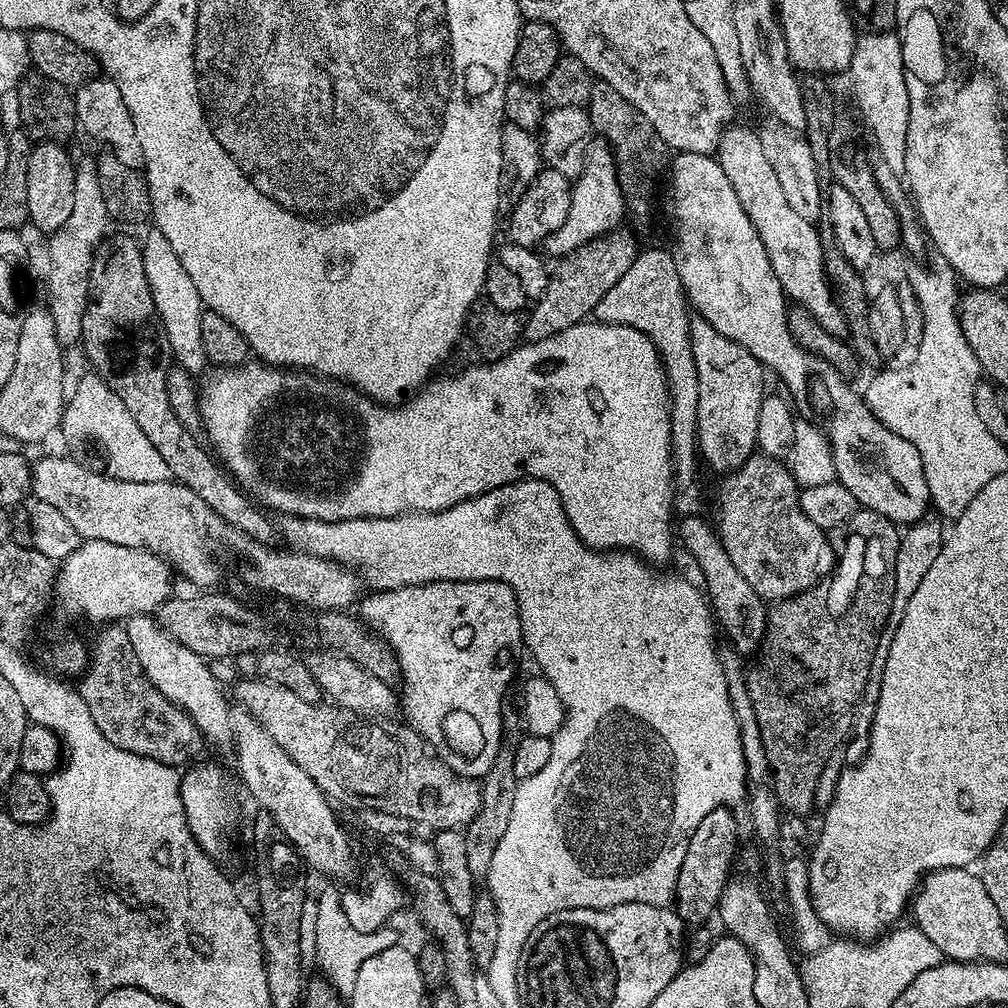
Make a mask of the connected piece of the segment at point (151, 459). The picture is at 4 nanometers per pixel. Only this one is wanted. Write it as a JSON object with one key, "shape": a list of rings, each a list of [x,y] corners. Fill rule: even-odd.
{"shape":[[[88,372],[79,378],[74,393],[65,403],[60,432],[70,440],[94,440],[104,449],[107,475],[115,479],[134,482],[156,482],[170,478],[169,467],[162,454],[151,445],[146,434],[139,429],[122,400],[96,373]]]}

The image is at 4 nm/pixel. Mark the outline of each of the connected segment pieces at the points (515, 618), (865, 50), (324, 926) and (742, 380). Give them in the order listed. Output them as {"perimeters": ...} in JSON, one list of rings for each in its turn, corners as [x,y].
{"perimeters":[[[[435,580],[413,588],[376,590],[368,595],[372,596],[359,601],[359,615],[396,656],[402,680],[404,676],[404,689],[398,692],[403,719],[450,770],[460,776],[483,778],[491,769],[502,739],[502,705],[496,701],[496,684],[513,683],[512,651],[522,644],[516,596],[497,580]]],[[[889,30],[886,32],[870,32],[861,35],[856,42],[856,49],[852,55],[852,67],[850,69],[850,77],[852,76],[852,88],[856,91],[856,100],[860,103],[860,112],[864,115],[863,123],[866,125],[868,123],[868,128],[872,131],[872,136],[876,139],[876,148],[880,153],[878,153],[879,159],[886,162],[886,166],[890,166],[890,170],[894,170],[898,174],[903,173],[904,163],[906,162],[906,130],[910,126],[910,94],[906,90],[906,78],[904,77],[904,63],[902,62],[902,50],[900,49],[900,38],[895,31]]],[[[324,892],[316,904],[316,960],[325,972],[327,979],[337,989],[351,989],[358,978],[358,970],[362,970],[362,962],[366,958],[374,958],[382,950],[393,947],[397,943],[396,932],[392,926],[379,928],[376,932],[354,930],[350,922],[346,922],[346,914],[340,905],[341,893]]],[[[692,318],[688,322],[688,338],[696,367],[698,414],[696,443],[699,455],[719,474],[736,471],[756,448],[758,410],[765,393],[760,392],[765,371],[759,360],[730,338],[718,334],[710,322]]]]}

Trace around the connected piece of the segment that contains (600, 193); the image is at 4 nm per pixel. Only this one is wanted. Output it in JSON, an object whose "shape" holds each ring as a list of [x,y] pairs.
{"shape":[[[593,143],[589,147],[584,162],[584,170],[575,177],[570,189],[569,210],[565,221],[551,232],[548,239],[542,244],[542,248],[545,248],[552,258],[565,257],[588,241],[613,231],[621,223],[619,220],[624,216],[626,199],[622,190],[618,190],[616,187],[615,180],[612,180],[610,154],[603,143]]]}

